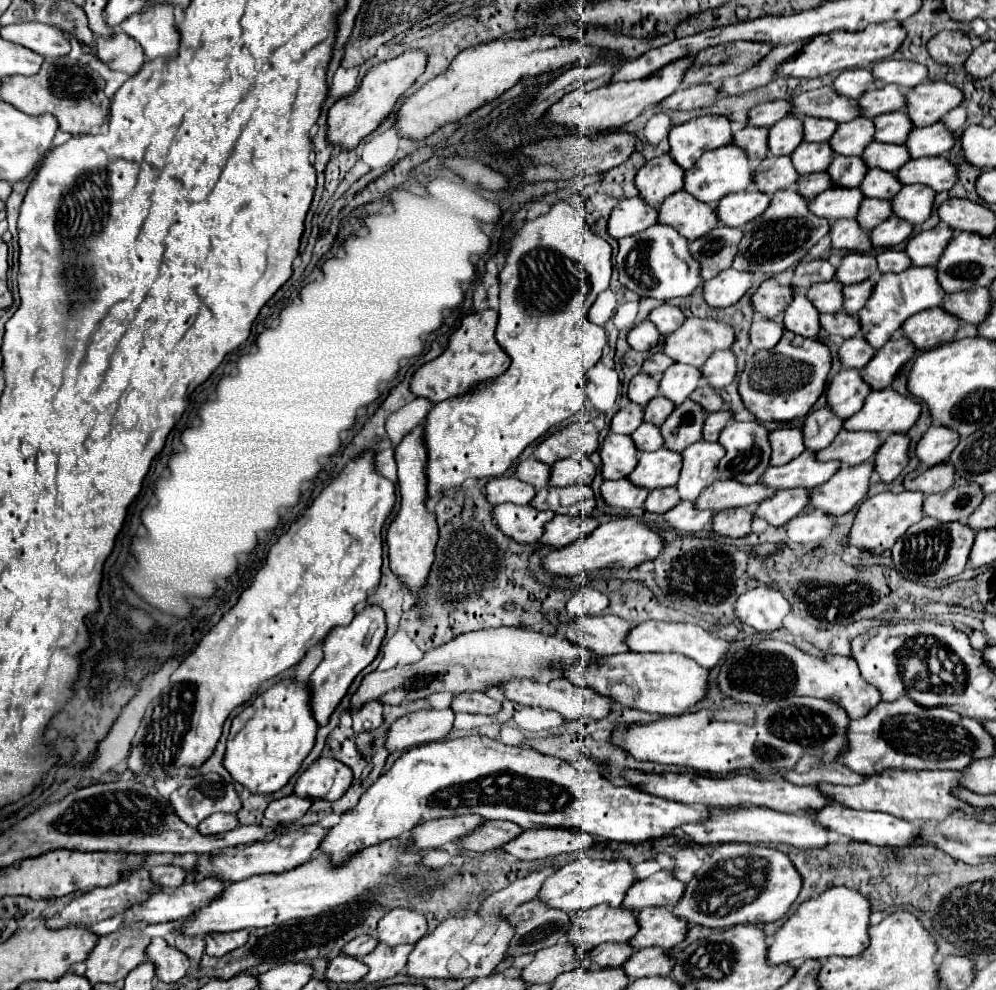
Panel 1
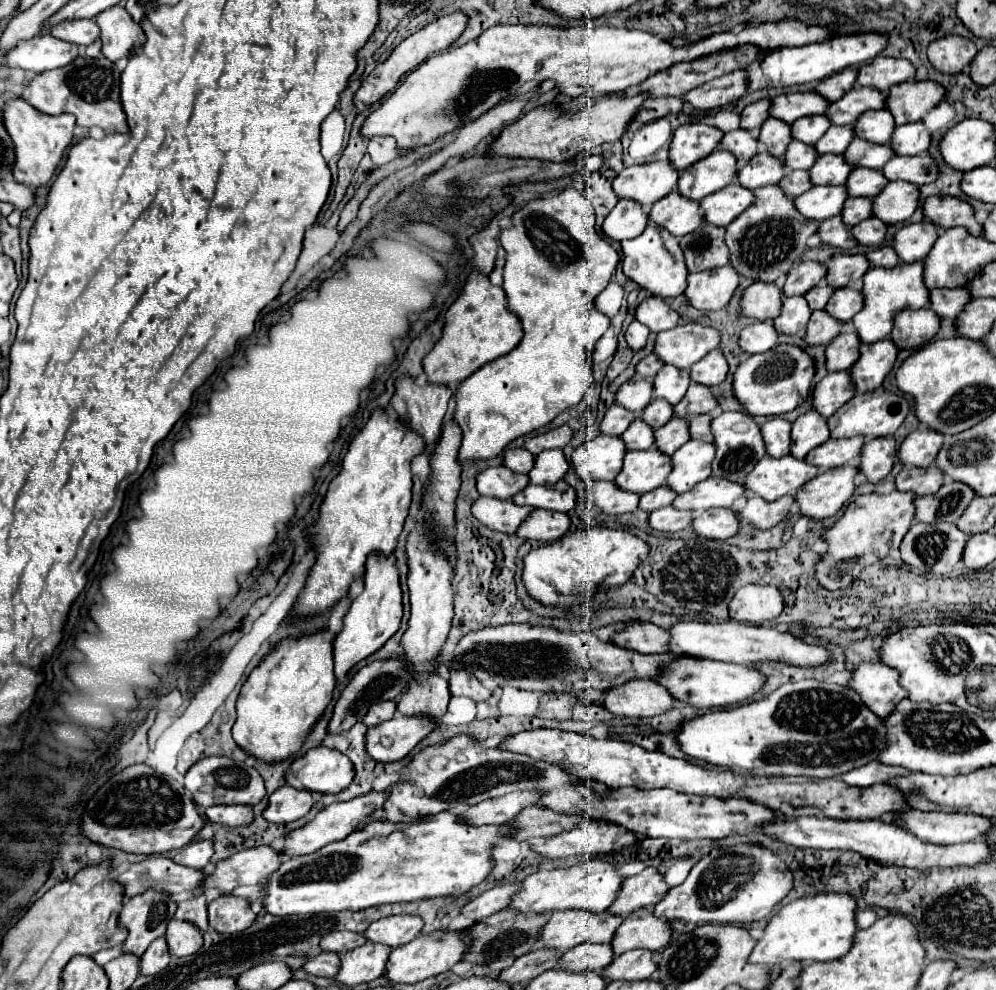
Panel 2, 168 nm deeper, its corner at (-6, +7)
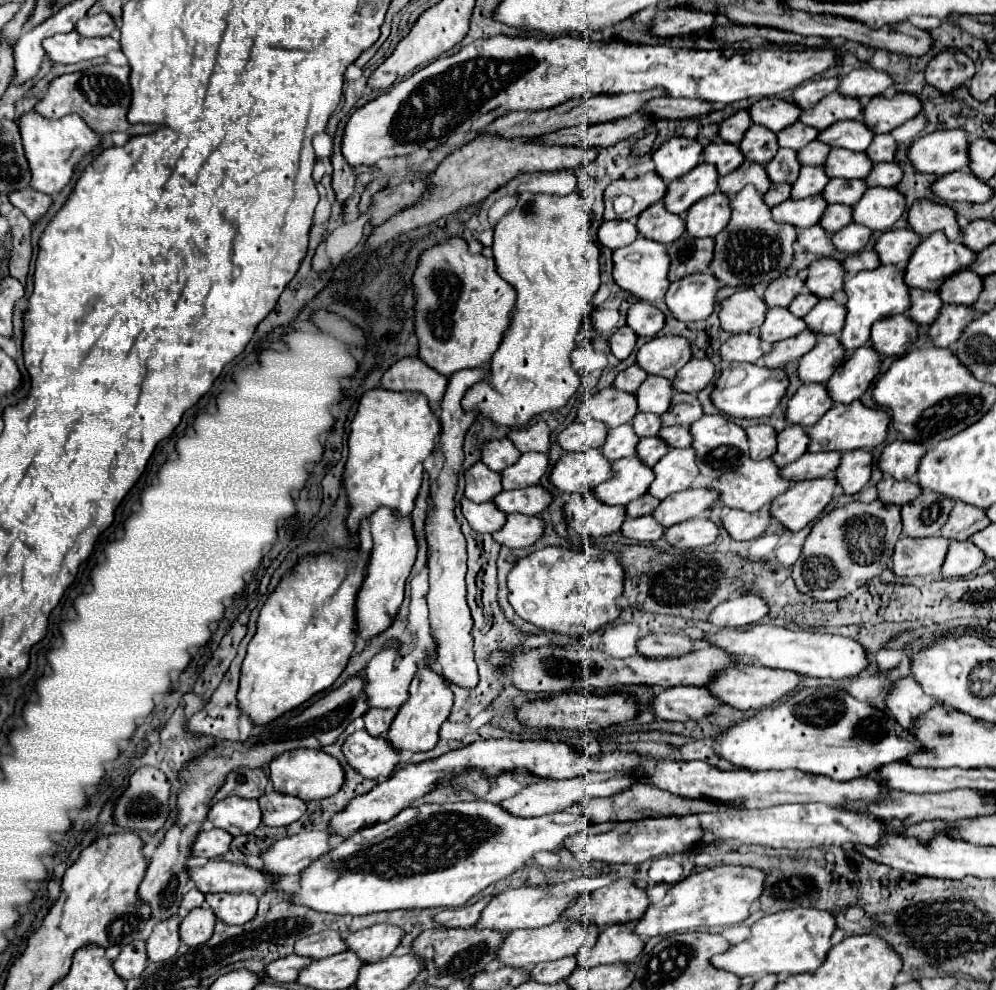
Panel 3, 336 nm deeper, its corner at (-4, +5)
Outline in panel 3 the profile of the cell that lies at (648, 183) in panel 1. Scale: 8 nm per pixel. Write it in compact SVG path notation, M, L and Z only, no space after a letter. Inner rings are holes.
M647 172L641 178L635 180L625 180L619 178L617 182L609 184L605 190L605 212L603 218L605 220L635 220L645 208L649 208L651 204L659 202L667 192L665 182L659 178L657 172ZM621 194L627 194L633 198L633 206L631 210L617 214L613 208L613 200Z

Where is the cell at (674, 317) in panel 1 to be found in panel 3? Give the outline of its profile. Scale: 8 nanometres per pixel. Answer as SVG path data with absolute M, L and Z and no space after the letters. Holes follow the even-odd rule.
M635 302L627 312L627 326L637 336L653 338L663 328L663 324L665 324L665 318L661 310L657 310L649 302Z

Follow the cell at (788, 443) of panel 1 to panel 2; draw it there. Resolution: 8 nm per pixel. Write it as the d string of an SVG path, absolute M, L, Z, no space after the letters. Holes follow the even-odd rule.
M773 418L761 426L763 440L767 446L767 454L781 458L787 456L791 450L791 422L783 418Z

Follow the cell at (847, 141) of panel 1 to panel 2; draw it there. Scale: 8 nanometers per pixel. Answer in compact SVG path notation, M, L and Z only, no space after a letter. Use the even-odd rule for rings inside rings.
M831 126L827 134L823 134L823 138L815 144L815 148L819 154L843 154L843 150L847 150L853 138L853 126Z

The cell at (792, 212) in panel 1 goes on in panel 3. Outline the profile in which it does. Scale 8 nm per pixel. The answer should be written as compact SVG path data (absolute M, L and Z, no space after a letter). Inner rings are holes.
M745 186L735 198L731 198L731 220L715 238L715 252L709 270L723 286L731 288L753 288L761 282L769 284L789 268L795 240L797 230L791 224L773 222L763 196L755 188Z

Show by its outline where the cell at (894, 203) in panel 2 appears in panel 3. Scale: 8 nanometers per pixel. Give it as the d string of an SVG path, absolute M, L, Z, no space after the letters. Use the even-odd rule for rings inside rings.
M867 188L853 206L853 222L871 230L889 230L905 210L905 196L895 188Z

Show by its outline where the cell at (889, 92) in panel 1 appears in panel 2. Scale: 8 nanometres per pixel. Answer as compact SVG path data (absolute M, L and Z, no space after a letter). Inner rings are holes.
M855 86L843 98L833 102L825 114L833 124L845 126L845 124L853 124L859 118L859 114L867 110L885 108L885 100L887 96L879 94L879 90L867 90L863 86Z

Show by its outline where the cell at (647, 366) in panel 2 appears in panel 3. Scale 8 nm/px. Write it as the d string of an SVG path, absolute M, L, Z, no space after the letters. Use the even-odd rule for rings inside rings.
M629 366L627 370L623 370L623 372L619 372L619 374L615 376L613 388L623 390L623 392L629 392L629 394L635 394L637 388L639 388L639 384L641 384L645 378L647 378L647 374L645 374L641 368Z

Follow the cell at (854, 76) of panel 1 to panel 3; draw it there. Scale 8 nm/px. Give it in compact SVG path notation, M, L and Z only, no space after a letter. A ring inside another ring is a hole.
M815 78L815 80L809 80L801 86L797 86L791 94L793 102L799 106L799 108L811 108L815 106L823 96L831 94L837 90L837 78Z

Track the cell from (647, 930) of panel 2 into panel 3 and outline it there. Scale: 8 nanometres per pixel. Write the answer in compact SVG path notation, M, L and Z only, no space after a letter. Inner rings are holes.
M615 924L601 930L593 946L583 946L577 952L579 968L595 968L611 962L631 962L643 950L643 940L633 934L633 924Z

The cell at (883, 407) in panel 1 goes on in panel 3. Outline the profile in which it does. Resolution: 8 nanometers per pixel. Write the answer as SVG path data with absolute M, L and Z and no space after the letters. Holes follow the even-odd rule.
M859 400L851 404L835 404L817 424L805 428L809 436L807 452L849 452L849 450L871 450L881 444L887 436L889 416L883 410L865 408Z

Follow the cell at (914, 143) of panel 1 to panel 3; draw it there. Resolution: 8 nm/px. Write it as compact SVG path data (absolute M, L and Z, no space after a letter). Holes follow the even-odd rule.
M877 134L873 138L873 144L865 150L865 154L873 164L879 164L879 162L893 162L895 150L897 150L897 144L891 138L891 134Z

